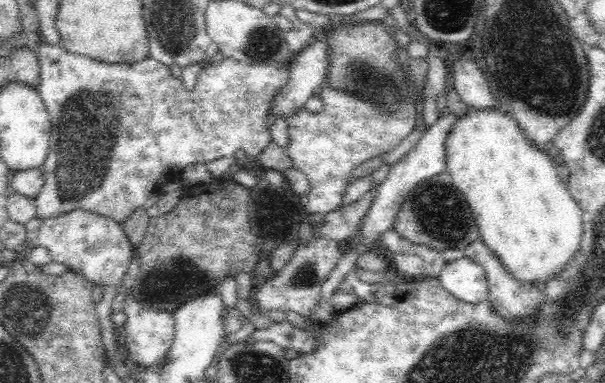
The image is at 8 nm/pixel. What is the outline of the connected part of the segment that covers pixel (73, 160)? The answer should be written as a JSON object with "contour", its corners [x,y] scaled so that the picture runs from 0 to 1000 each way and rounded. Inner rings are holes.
{"contour":[[[64,73],[64,110],[61,112],[58,141],[63,151],[64,225],[63,243],[76,274],[81,305],[84,308],[84,347],[79,402],[73,426],[66,433],[73,454],[73,473],[66,501],[60,507],[58,535],[61,538],[60,569],[86,569],[86,564],[99,564],[116,548],[126,543],[142,546],[182,569],[195,585],[202,585],[212,574],[225,548],[238,538],[238,527],[248,512],[258,507],[268,488],[278,483],[278,475],[299,475],[301,454],[311,433],[324,428],[339,428],[350,418],[369,410],[388,410],[388,397],[402,392],[407,418],[415,426],[430,397],[436,392],[436,381],[448,366],[445,342],[445,321],[448,316],[446,290],[453,277],[453,261],[460,240],[476,217],[478,178],[476,170],[463,167],[408,167],[393,157],[370,149],[365,162],[340,162],[331,185],[331,196],[324,204],[319,235],[307,235],[301,211],[301,198],[291,204],[283,191],[283,178],[274,167],[255,159],[251,151],[241,151],[225,164],[190,164],[177,167],[170,159],[154,157],[140,144],[126,144],[116,138],[102,123],[102,115],[79,115],[69,102],[69,86]]]}

